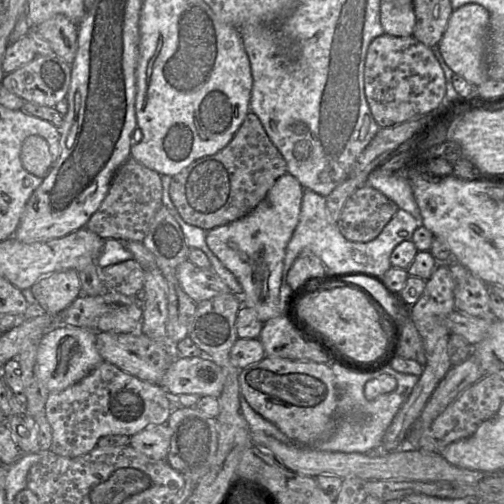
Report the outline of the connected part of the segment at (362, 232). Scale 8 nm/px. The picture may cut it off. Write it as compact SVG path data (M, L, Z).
M361 186L346 200L337 227L349 241L375 239L396 214L399 207L380 191Z

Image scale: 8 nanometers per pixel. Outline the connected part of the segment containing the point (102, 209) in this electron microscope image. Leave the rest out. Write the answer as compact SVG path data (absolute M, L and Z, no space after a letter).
M129 157L112 178L108 193L86 228L103 239L142 242L156 211L162 206L161 175Z

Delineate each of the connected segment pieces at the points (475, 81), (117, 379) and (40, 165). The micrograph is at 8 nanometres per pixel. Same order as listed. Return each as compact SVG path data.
M475 3L465 4L453 10L438 43L443 60L454 74L463 77L474 87L490 79L487 76L484 62L489 16L490 14L486 8Z
M103 361L81 381L61 392L51 393L45 415L52 428L50 451L74 458L92 451L102 437L133 436L149 426L167 424L171 403L169 393L161 385L140 380Z
M39 135L27 137L21 148L25 170L37 177L45 177L51 169L52 155L48 142Z

